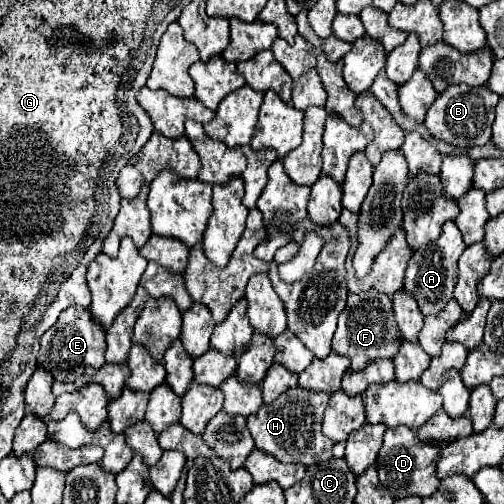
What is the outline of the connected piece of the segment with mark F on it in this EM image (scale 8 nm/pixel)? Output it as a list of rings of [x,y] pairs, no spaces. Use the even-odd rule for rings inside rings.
[[[377,290],[349,294],[347,308],[339,314],[339,326],[333,336],[333,352],[343,354],[351,360],[351,372],[359,372],[375,360],[393,358],[399,352],[401,342],[403,338],[393,318],[389,296],[379,294]]]

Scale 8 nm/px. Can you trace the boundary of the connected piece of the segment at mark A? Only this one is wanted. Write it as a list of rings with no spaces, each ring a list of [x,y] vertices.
[[[445,222],[443,234],[435,244],[423,246],[413,252],[413,258],[405,272],[405,290],[411,296],[415,296],[423,316],[439,314],[443,306],[447,306],[447,302],[453,298],[453,288],[457,284],[457,260],[463,250],[465,250],[465,244],[459,228],[455,226],[455,222]]]

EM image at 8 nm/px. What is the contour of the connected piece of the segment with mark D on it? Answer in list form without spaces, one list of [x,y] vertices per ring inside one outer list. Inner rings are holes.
[[[399,426],[399,428],[389,428],[385,432],[383,446],[377,456],[377,472],[379,472],[379,482],[393,492],[393,498],[405,498],[405,496],[419,496],[419,498],[429,498],[435,494],[435,488],[439,486],[439,480],[435,478],[435,464],[439,460],[439,450],[441,446],[437,444],[427,444],[417,440],[415,430]]]

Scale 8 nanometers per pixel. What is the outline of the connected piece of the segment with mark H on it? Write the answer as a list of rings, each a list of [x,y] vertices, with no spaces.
[[[305,388],[287,390],[273,404],[263,404],[257,414],[247,418],[247,428],[255,440],[255,446],[283,464],[305,464],[327,462],[333,454],[333,442],[323,436],[321,422],[323,412],[329,402],[329,394],[317,394]]]

